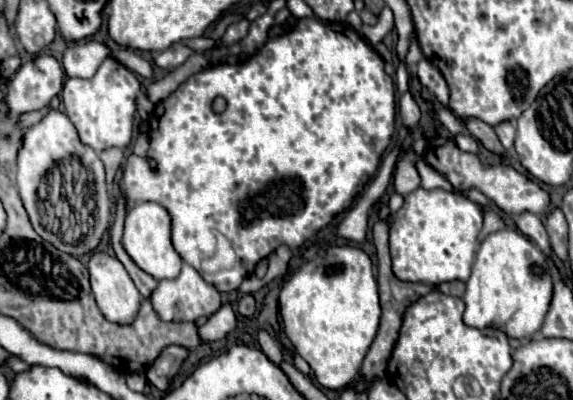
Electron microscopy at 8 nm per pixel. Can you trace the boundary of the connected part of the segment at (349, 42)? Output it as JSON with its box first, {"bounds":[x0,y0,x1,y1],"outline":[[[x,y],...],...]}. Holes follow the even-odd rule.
{"bounds":[122,18,396,292],"outline":[[[304,18],[304,20],[300,20],[296,24],[296,28],[292,32],[268,40],[264,44],[264,48],[258,54],[254,54],[252,58],[248,58],[246,62],[236,64],[236,66],[218,64],[218,66],[206,68],[206,70],[190,76],[168,98],[158,102],[156,108],[154,108],[154,116],[150,118],[150,148],[148,148],[146,156],[142,158],[142,156],[130,154],[126,158],[124,174],[122,174],[124,196],[130,202],[146,202],[146,200],[150,200],[150,202],[156,202],[156,204],[164,206],[170,212],[170,218],[172,218],[172,244],[174,244],[176,252],[182,256],[182,260],[188,262],[190,266],[194,266],[202,274],[202,278],[208,284],[212,284],[216,290],[232,292],[232,290],[238,290],[242,280],[254,272],[260,258],[272,254],[280,244],[286,244],[290,248],[302,246],[318,230],[328,226],[334,216],[344,212],[344,208],[346,210],[350,208],[352,200],[362,192],[364,184],[378,170],[380,156],[388,148],[390,136],[394,132],[394,118],[396,118],[394,82],[384,72],[384,60],[378,56],[378,52],[368,42],[364,42],[360,38],[360,34],[354,28],[350,28],[348,24],[322,24],[322,22],[314,20],[314,18]],[[218,96],[222,96],[226,100],[226,110],[220,112],[220,114],[212,110],[212,102]],[[148,158],[156,160],[156,168],[152,168],[148,164]],[[212,230],[220,230],[224,236],[228,236],[228,240],[232,242],[232,246],[236,250],[236,256],[238,256],[238,268],[220,270],[216,274],[202,272],[202,268],[200,268],[202,258],[210,256],[214,246],[216,246],[216,238],[214,238]]]}

